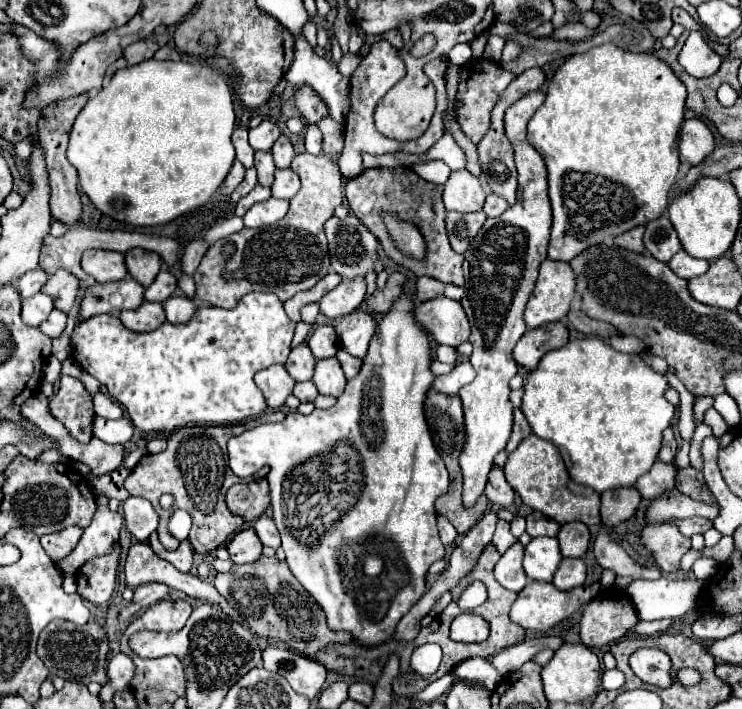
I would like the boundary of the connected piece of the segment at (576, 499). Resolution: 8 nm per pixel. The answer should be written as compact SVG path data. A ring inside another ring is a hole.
M530 433L508 455L508 461L504 465L504 475L506 481L520 495L524 505L548 515L560 525L570 521L580 521L584 525L600 525L600 493L570 479L568 471L564 469L564 459L554 443Z

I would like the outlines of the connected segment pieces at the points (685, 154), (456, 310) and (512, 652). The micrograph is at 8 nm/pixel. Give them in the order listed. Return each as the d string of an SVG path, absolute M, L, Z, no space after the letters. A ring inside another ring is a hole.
M698 117L686 119L680 131L680 161L698 165L714 149L714 135Z
M440 295L420 303L414 313L416 321L436 339L436 343L458 347L468 341L470 323L460 301Z
M538 637L530 641L522 641L514 647L508 647L504 651L492 657L492 665L498 669L498 673L512 673L520 669L526 661L530 661L540 649L552 649L556 651L564 641L560 637Z

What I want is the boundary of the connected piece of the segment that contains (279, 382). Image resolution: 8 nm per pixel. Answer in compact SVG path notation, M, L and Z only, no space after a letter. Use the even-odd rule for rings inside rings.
M272 365L268 369L258 371L254 381L262 389L268 407L274 411L284 407L286 399L292 395L292 389L296 385L296 381L288 375L284 365Z

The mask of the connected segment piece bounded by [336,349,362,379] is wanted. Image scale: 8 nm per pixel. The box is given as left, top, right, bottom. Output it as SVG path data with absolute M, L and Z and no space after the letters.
M340 349L336 357L338 357L338 361L342 363L342 369L344 369L344 373L346 373L346 379L354 379L354 377L360 373L360 369L362 369L362 359L356 359L356 357L348 355L344 349Z

